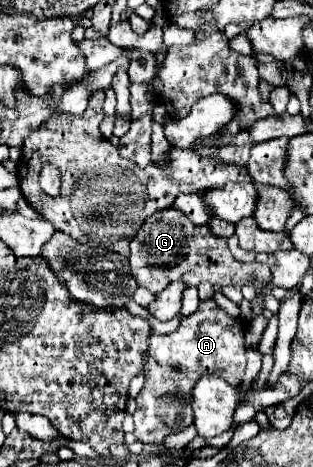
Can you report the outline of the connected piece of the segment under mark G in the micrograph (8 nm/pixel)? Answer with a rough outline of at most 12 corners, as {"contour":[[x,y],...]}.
{"contour":[[169,207],[131,241],[131,271],[153,295],[169,283],[253,285],[225,237]]}

